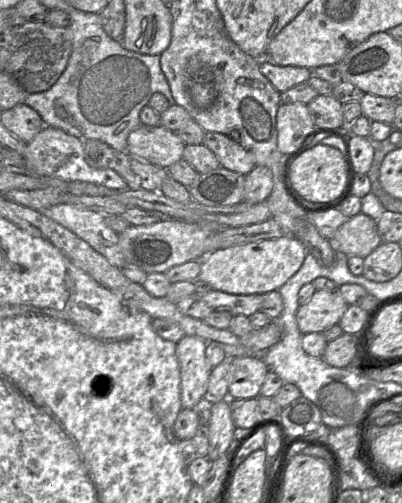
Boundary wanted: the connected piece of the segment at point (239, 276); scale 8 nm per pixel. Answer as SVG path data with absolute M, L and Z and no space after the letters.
M283 236L258 242L218 249L201 259L199 279L209 284L212 290L219 290L230 294L265 294L278 290L301 267L307 250L305 246L293 236Z

